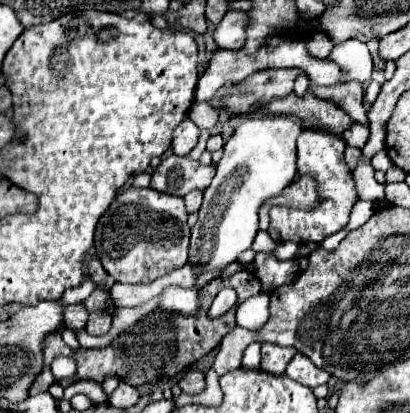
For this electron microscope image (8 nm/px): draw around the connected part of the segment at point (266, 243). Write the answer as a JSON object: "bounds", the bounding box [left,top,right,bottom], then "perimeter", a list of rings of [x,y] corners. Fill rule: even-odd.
{"bounds":[252,231,276,253],"perimeter":[[[258,231],[256,239],[254,239],[254,243],[252,243],[252,249],[254,249],[256,253],[258,253],[258,251],[268,253],[268,251],[272,251],[274,247],[276,247],[276,241],[274,241],[274,239],[270,239],[268,231]]]}

